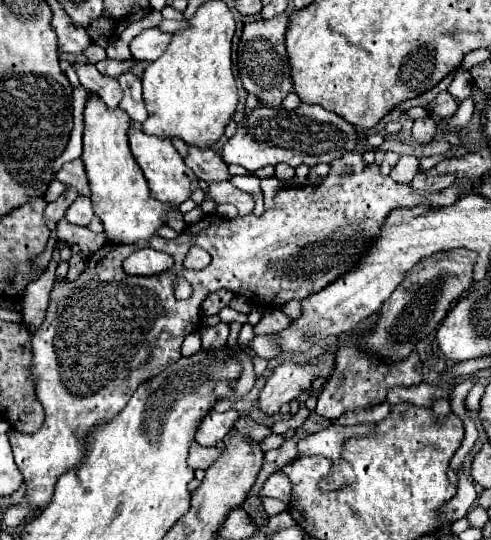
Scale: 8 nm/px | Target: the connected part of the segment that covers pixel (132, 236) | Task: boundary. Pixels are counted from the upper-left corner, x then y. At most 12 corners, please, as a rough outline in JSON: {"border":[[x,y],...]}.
{"border":[[86,101],[82,161],[108,241],[132,245],[170,205],[128,147],[132,119]]}

